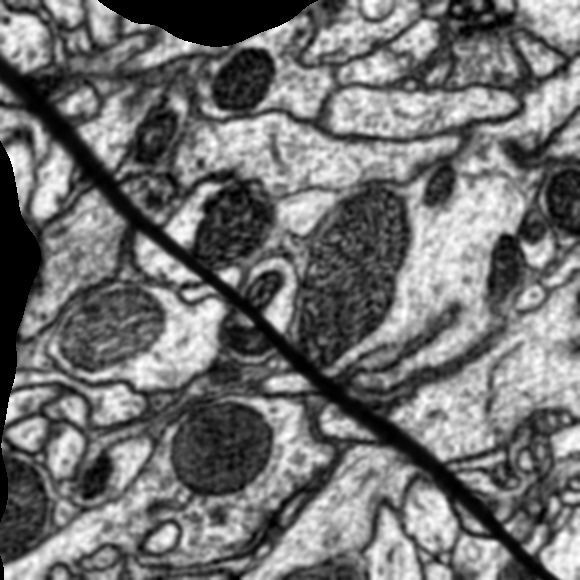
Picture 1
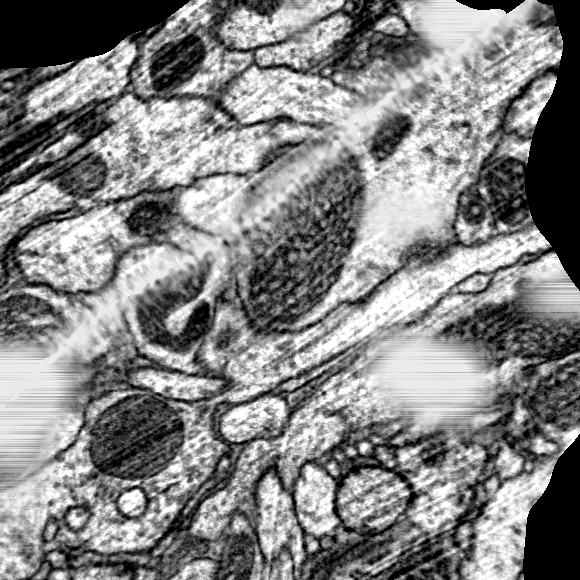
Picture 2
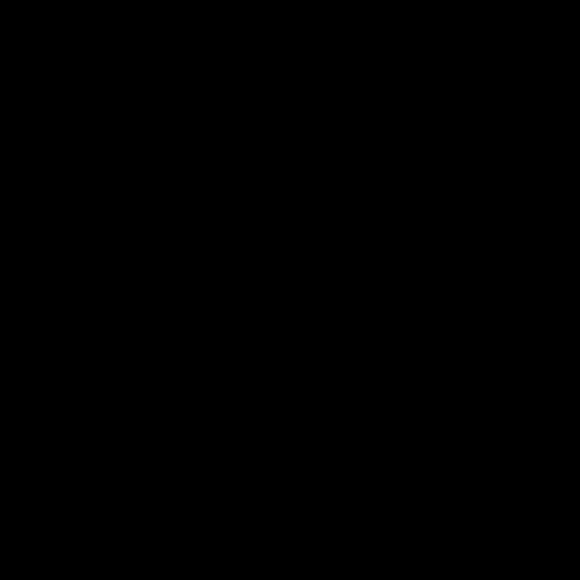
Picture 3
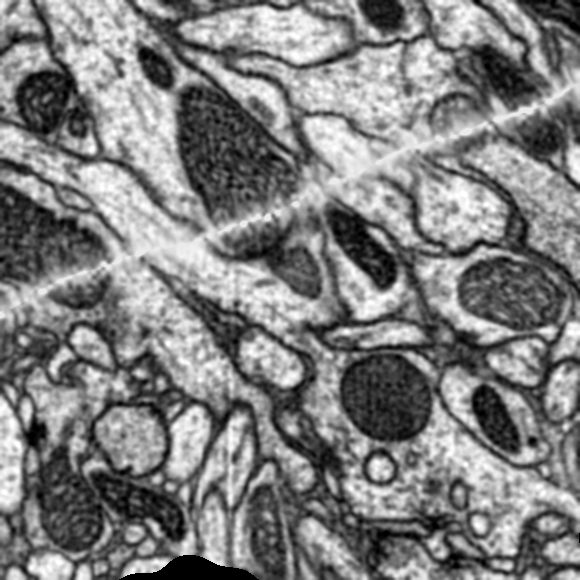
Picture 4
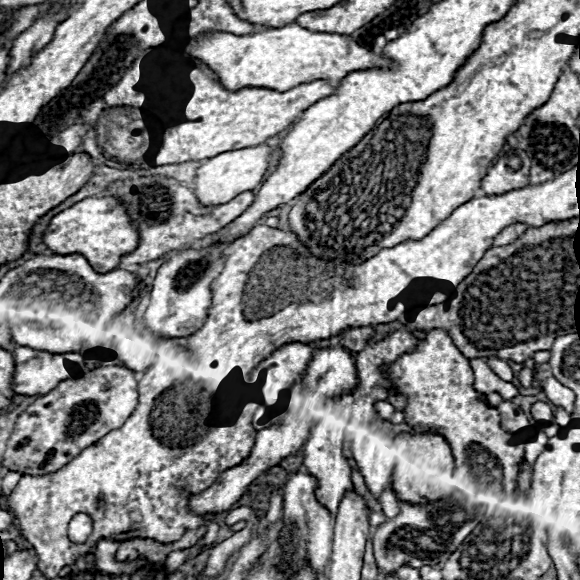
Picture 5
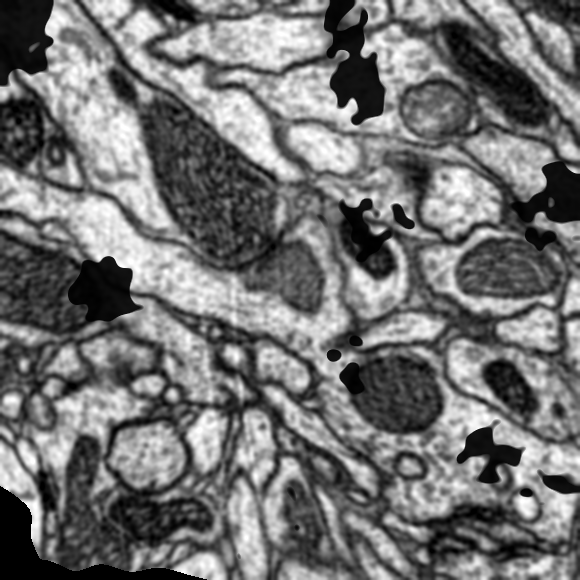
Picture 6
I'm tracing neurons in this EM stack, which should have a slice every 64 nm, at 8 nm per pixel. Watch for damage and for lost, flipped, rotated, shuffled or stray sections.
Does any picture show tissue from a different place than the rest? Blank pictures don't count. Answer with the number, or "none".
none

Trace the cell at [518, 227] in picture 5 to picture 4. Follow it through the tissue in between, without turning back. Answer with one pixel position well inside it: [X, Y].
[72, 200]

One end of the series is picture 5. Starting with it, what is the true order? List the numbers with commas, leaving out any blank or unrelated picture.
5, 6, 4, 2, 1

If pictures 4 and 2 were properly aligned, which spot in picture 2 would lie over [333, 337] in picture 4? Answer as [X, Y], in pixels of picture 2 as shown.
[195, 388]

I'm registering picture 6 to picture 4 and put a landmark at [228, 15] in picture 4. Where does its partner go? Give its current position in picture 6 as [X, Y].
[190, 33]

